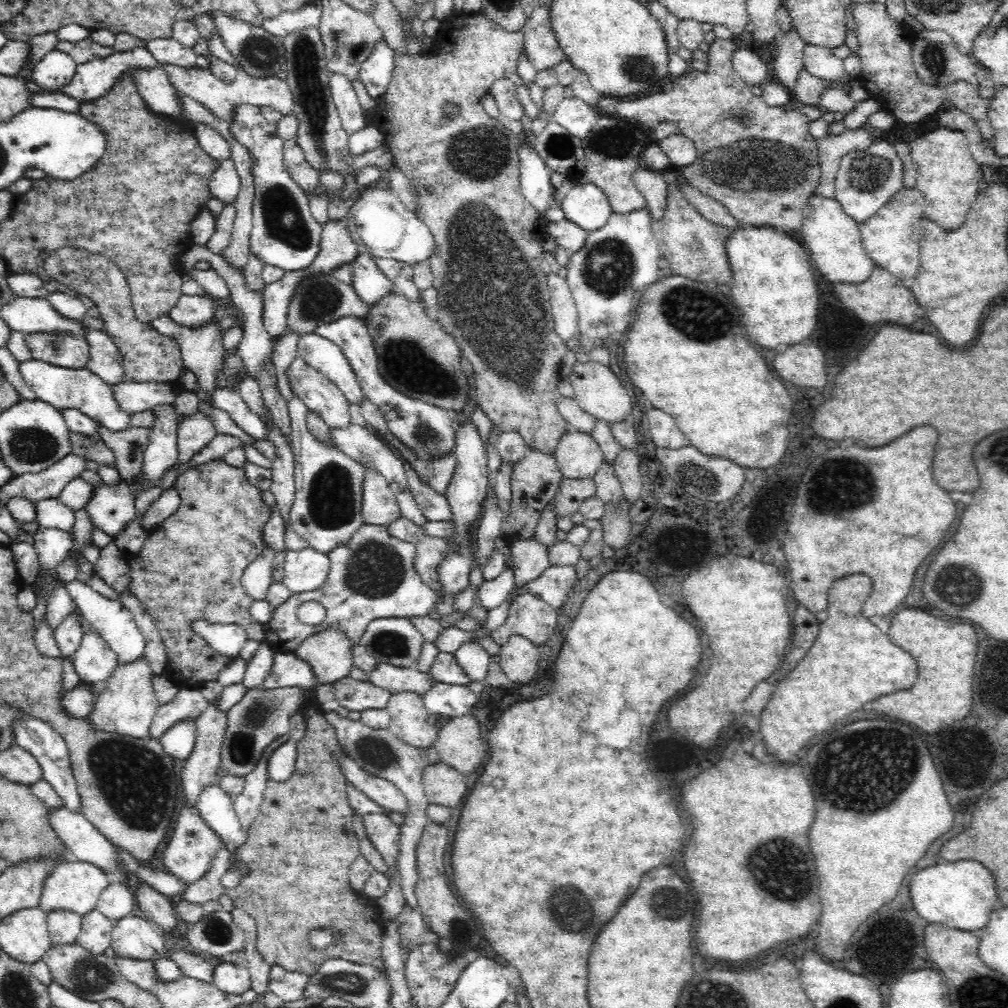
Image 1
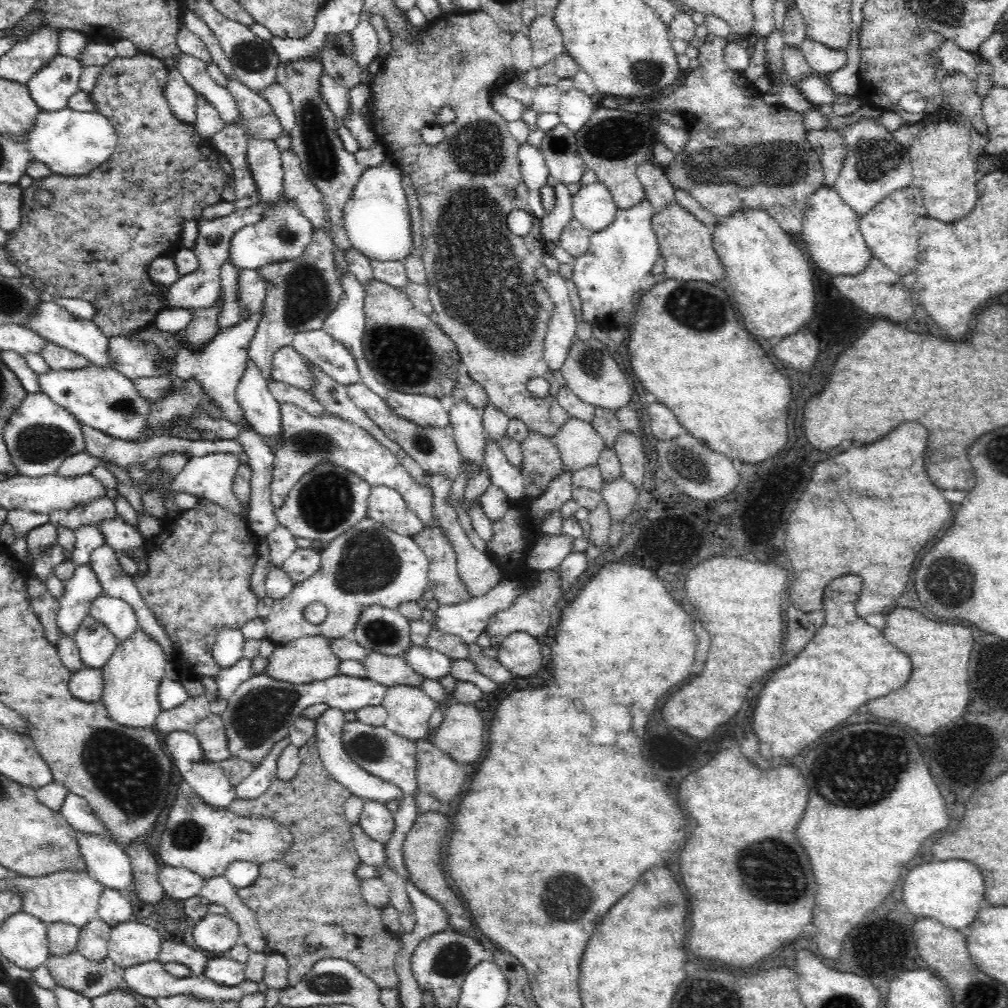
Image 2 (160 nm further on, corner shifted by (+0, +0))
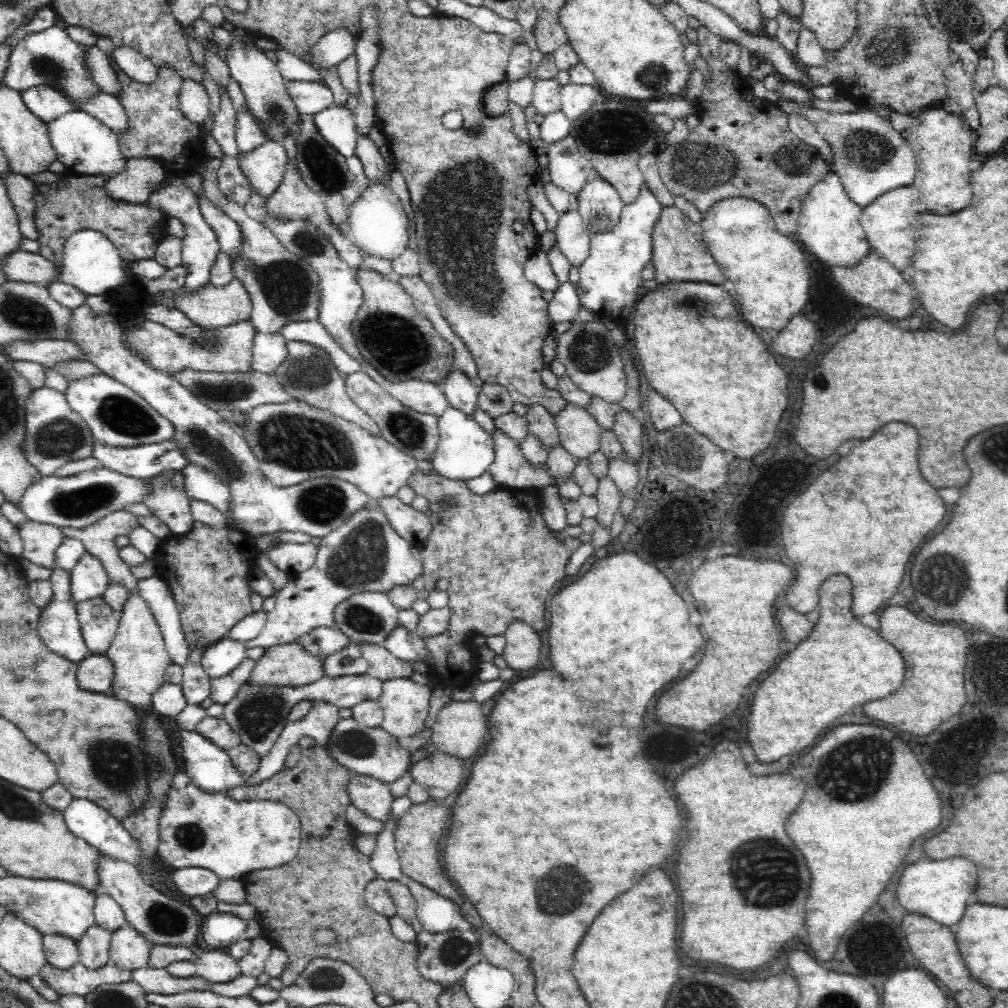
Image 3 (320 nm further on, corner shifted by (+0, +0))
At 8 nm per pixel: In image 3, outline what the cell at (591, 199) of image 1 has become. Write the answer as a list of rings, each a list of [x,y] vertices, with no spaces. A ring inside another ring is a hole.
[[[599,177],[577,194],[579,213],[591,232],[610,232],[618,224],[625,205],[619,192]]]

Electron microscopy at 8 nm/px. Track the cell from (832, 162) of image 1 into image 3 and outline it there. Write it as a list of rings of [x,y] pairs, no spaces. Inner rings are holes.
[[[790,112],[787,123],[788,129],[794,136],[797,136],[809,148],[817,149],[821,157],[831,166],[833,160],[832,148],[809,118],[805,118],[801,112]]]

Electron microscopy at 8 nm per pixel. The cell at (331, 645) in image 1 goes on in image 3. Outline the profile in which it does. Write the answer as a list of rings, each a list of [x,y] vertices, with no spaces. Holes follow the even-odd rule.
[[[298,643],[265,648],[247,680],[254,687],[298,688],[322,678],[322,659],[302,649]]]

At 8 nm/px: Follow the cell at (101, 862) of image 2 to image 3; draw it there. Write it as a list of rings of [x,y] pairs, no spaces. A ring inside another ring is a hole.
[[[100,855],[97,860],[100,886],[122,909],[127,925],[132,925],[152,945],[191,947],[200,938],[202,917],[191,907],[164,895],[134,865]]]

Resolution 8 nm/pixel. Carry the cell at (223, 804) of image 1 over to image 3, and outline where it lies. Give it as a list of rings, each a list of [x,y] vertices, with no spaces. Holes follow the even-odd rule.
[[[182,729],[180,738],[186,771],[198,788],[208,793],[228,792],[247,784],[251,774],[238,771],[226,750],[195,730]]]

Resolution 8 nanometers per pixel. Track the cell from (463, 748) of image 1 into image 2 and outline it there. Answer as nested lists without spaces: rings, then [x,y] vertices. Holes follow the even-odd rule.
[[[452,703],[443,709],[443,720],[435,728],[433,745],[460,766],[475,762],[484,752],[484,721],[474,704]]]

